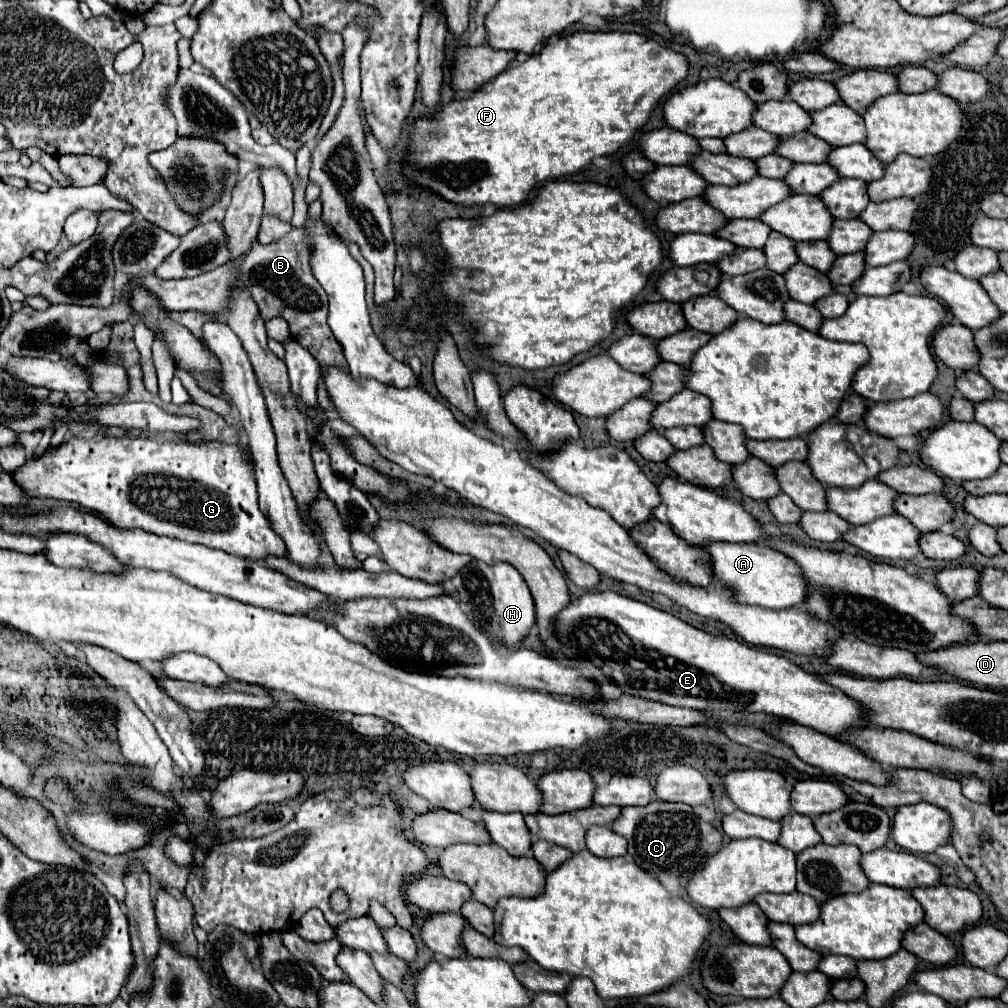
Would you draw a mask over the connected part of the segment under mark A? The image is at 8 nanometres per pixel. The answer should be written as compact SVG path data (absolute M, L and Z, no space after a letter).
M713 544L713 548L705 548L711 552L713 558L713 570L715 576L719 580L725 580L725 584L733 584L733 590L737 592L737 596L741 596L741 600L749 602L749 604L757 604L757 606L765 606L765 608L791 608L797 604L805 604L807 600L807 580L801 572L801 568L797 566L797 562L793 558L789 558L787 554L783 554L777 548L771 548L767 544Z

